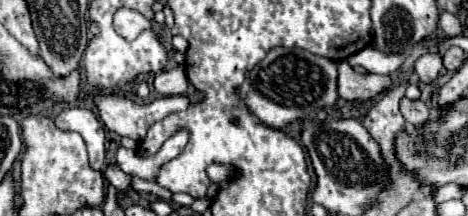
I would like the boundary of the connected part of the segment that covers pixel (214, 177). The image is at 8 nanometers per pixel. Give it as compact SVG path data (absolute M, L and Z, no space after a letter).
M211 164L207 168L207 174L212 183L221 184L231 176L233 170L234 167L230 165Z

